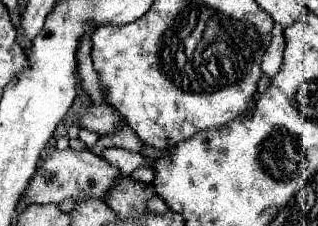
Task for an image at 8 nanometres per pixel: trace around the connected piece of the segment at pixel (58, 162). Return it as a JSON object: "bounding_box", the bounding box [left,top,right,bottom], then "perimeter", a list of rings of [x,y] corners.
{"bounding_box":[22,150,120,204],"perimeter":[[[54,150],[50,156],[44,158],[44,162],[40,164],[40,168],[36,170],[36,174],[30,178],[22,198],[26,204],[58,204],[62,200],[72,200],[78,196],[92,196],[92,198],[102,198],[104,192],[114,186],[116,178],[120,176],[120,170],[110,166],[104,158],[94,156],[92,152],[84,150]]]}

